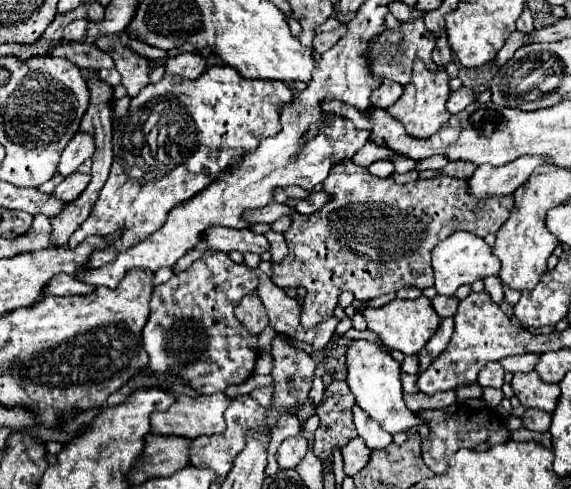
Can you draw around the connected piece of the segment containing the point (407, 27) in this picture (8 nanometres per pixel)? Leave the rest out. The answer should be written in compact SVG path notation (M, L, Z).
M418 17L418 19L412 19L412 21L406 21L406 23L400 23L400 27L396 29L384 29L376 39L374 43L370 45L368 49L368 57L370 57L370 69L376 77L386 77L386 79L392 79L392 81L398 81L402 85L408 83L410 79L410 73L412 73L412 63L416 57L420 57L426 65L432 63L430 59L430 53L434 49L434 35L426 29L424 25L424 19Z

